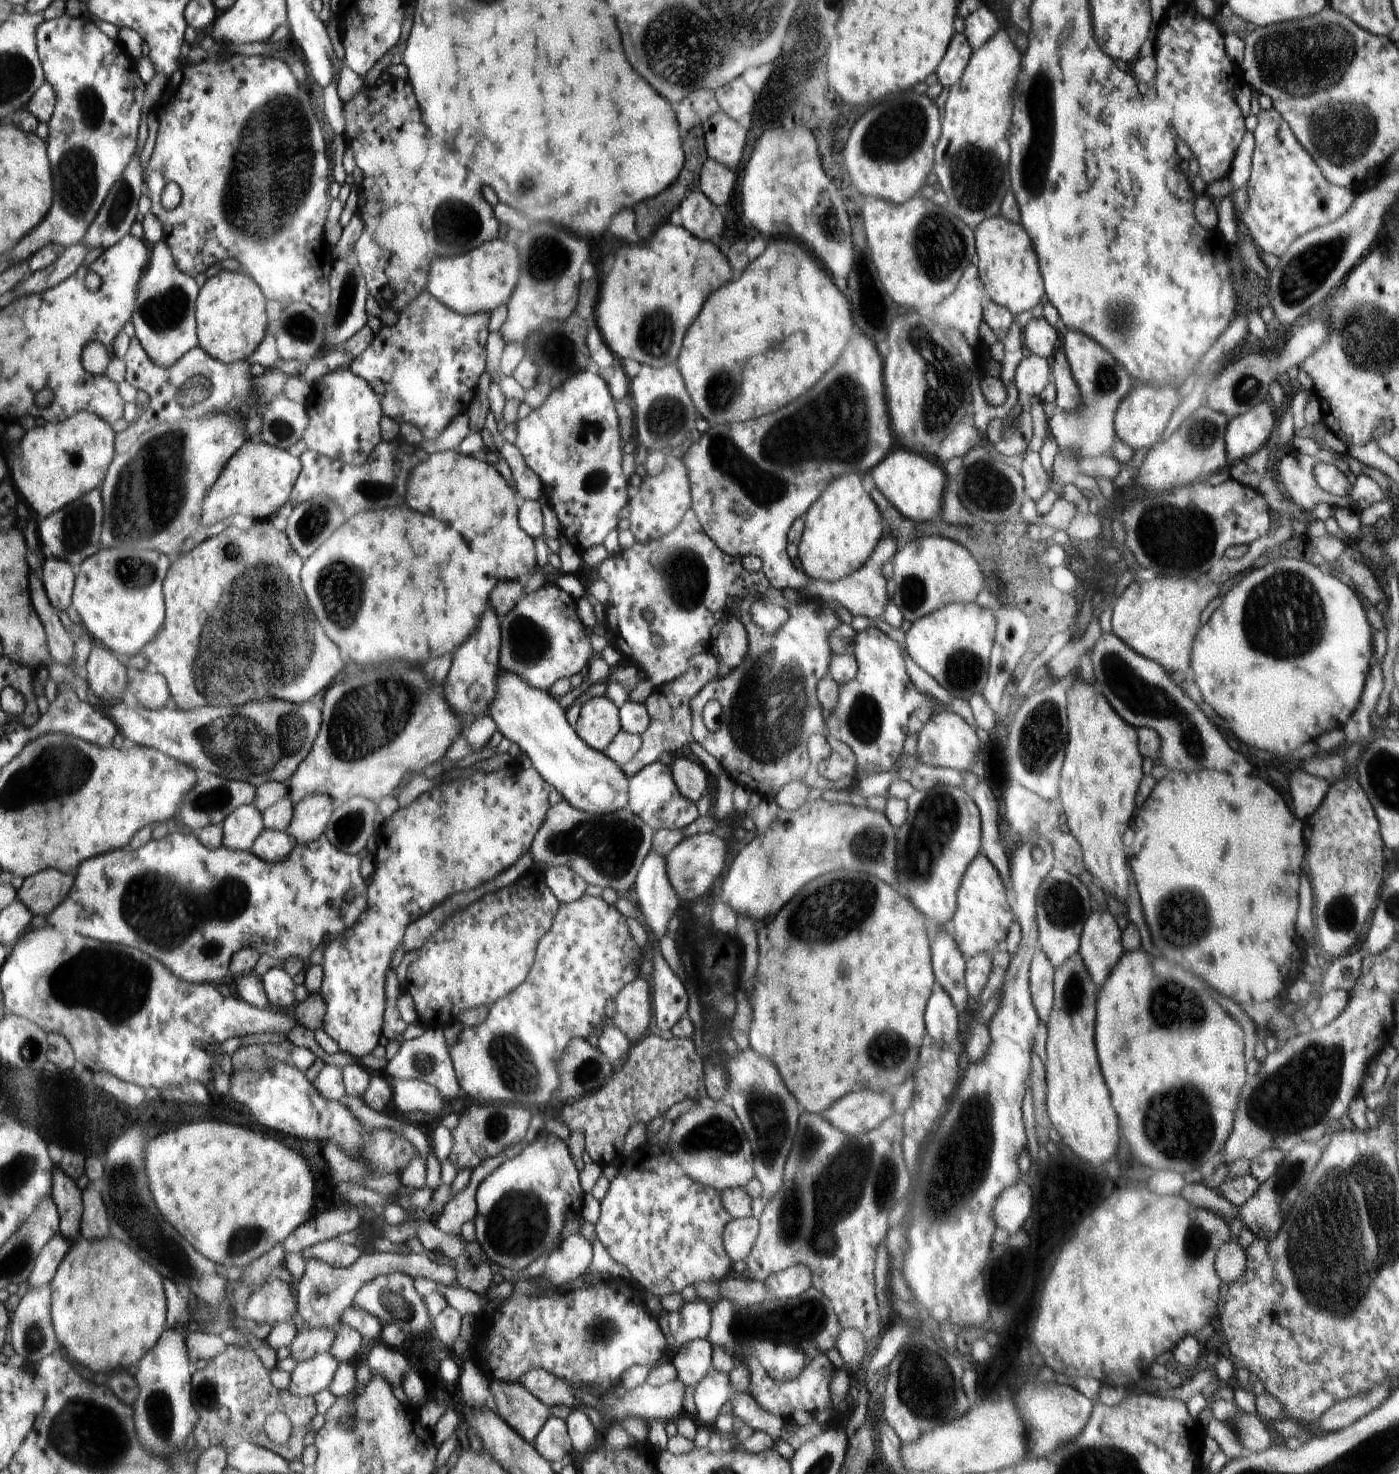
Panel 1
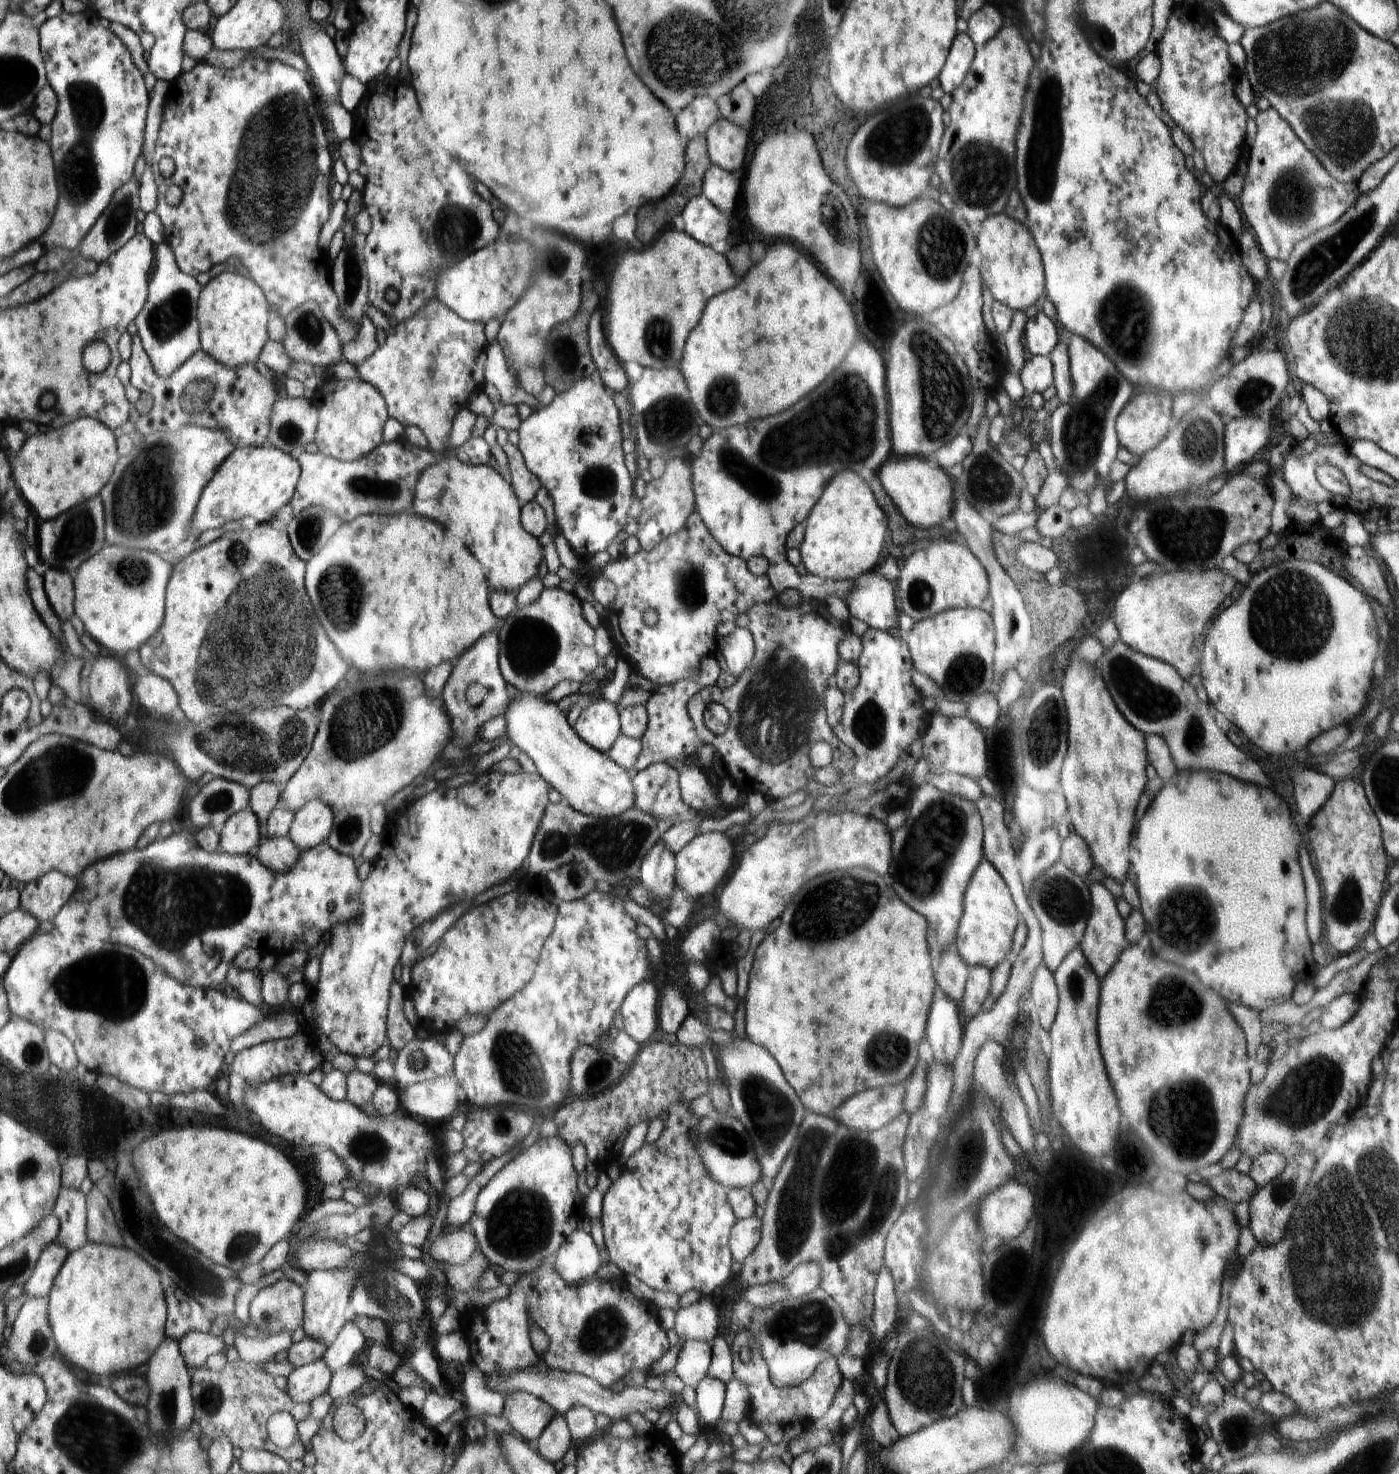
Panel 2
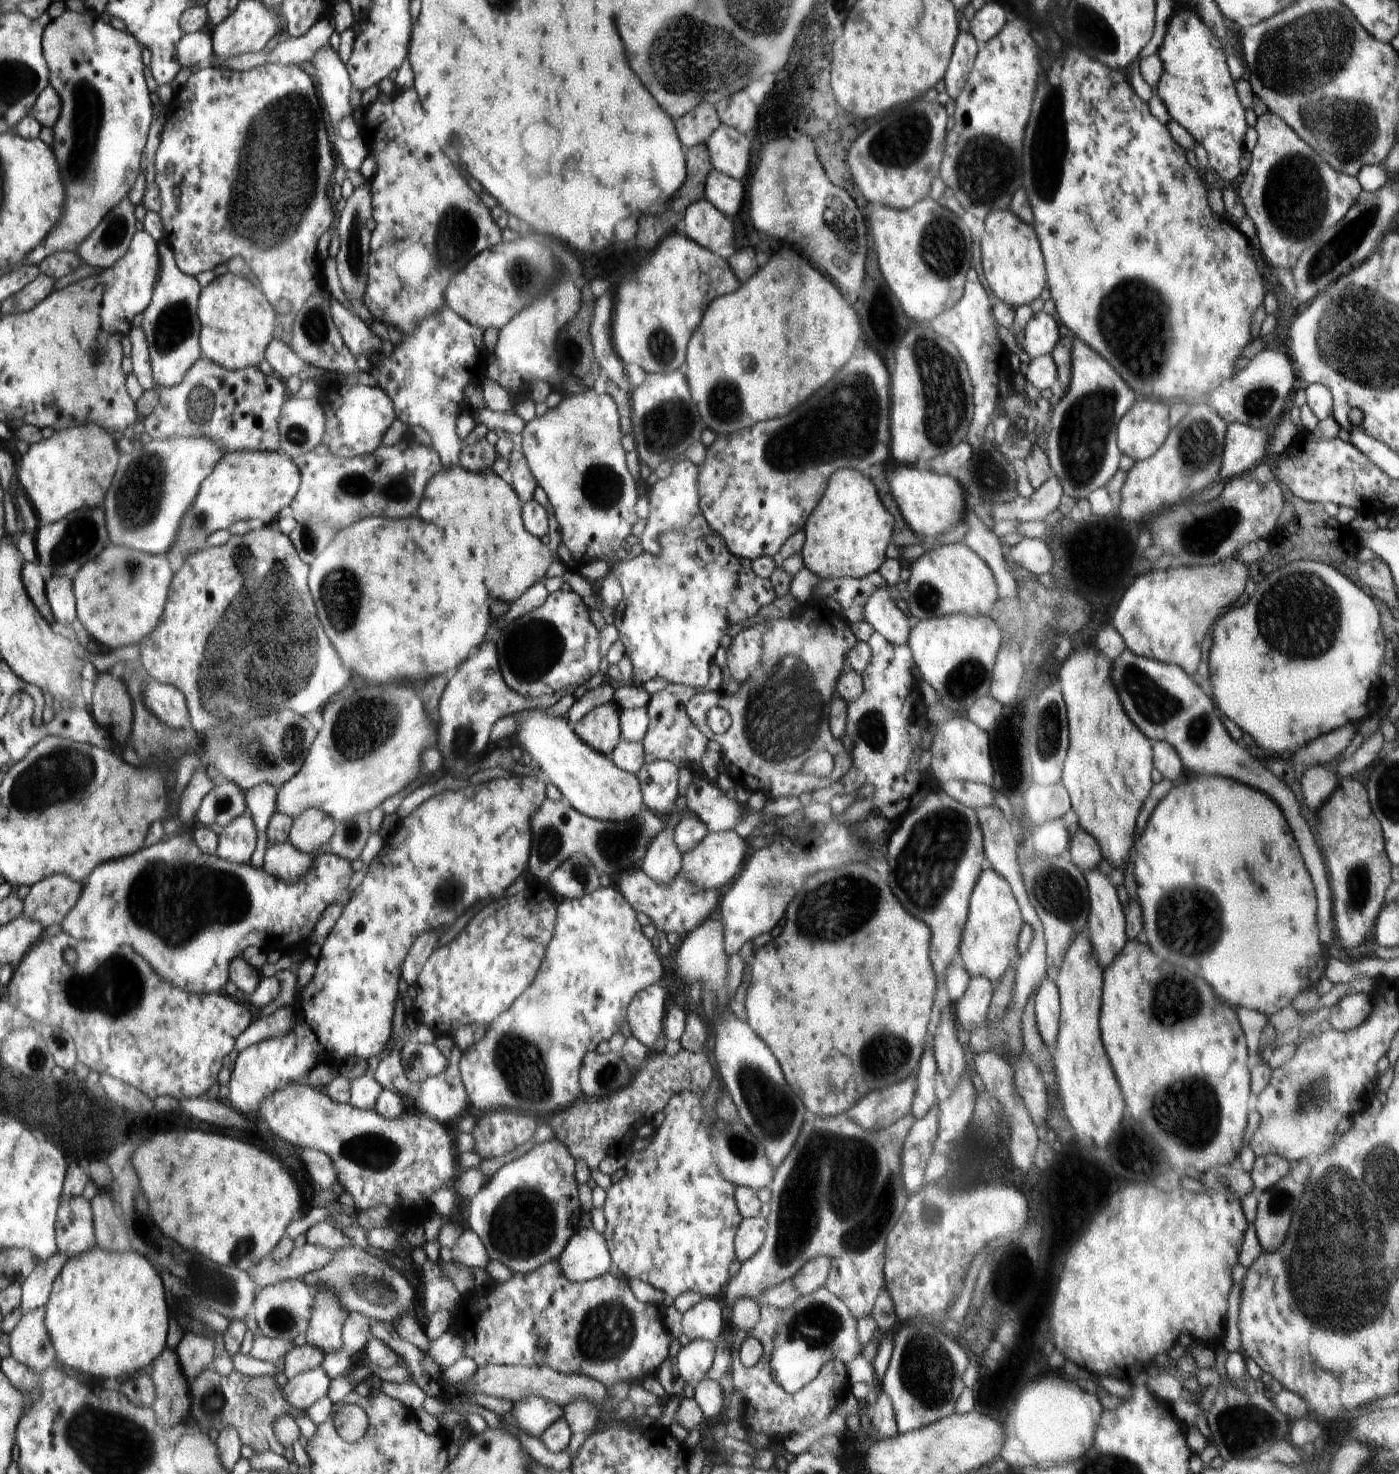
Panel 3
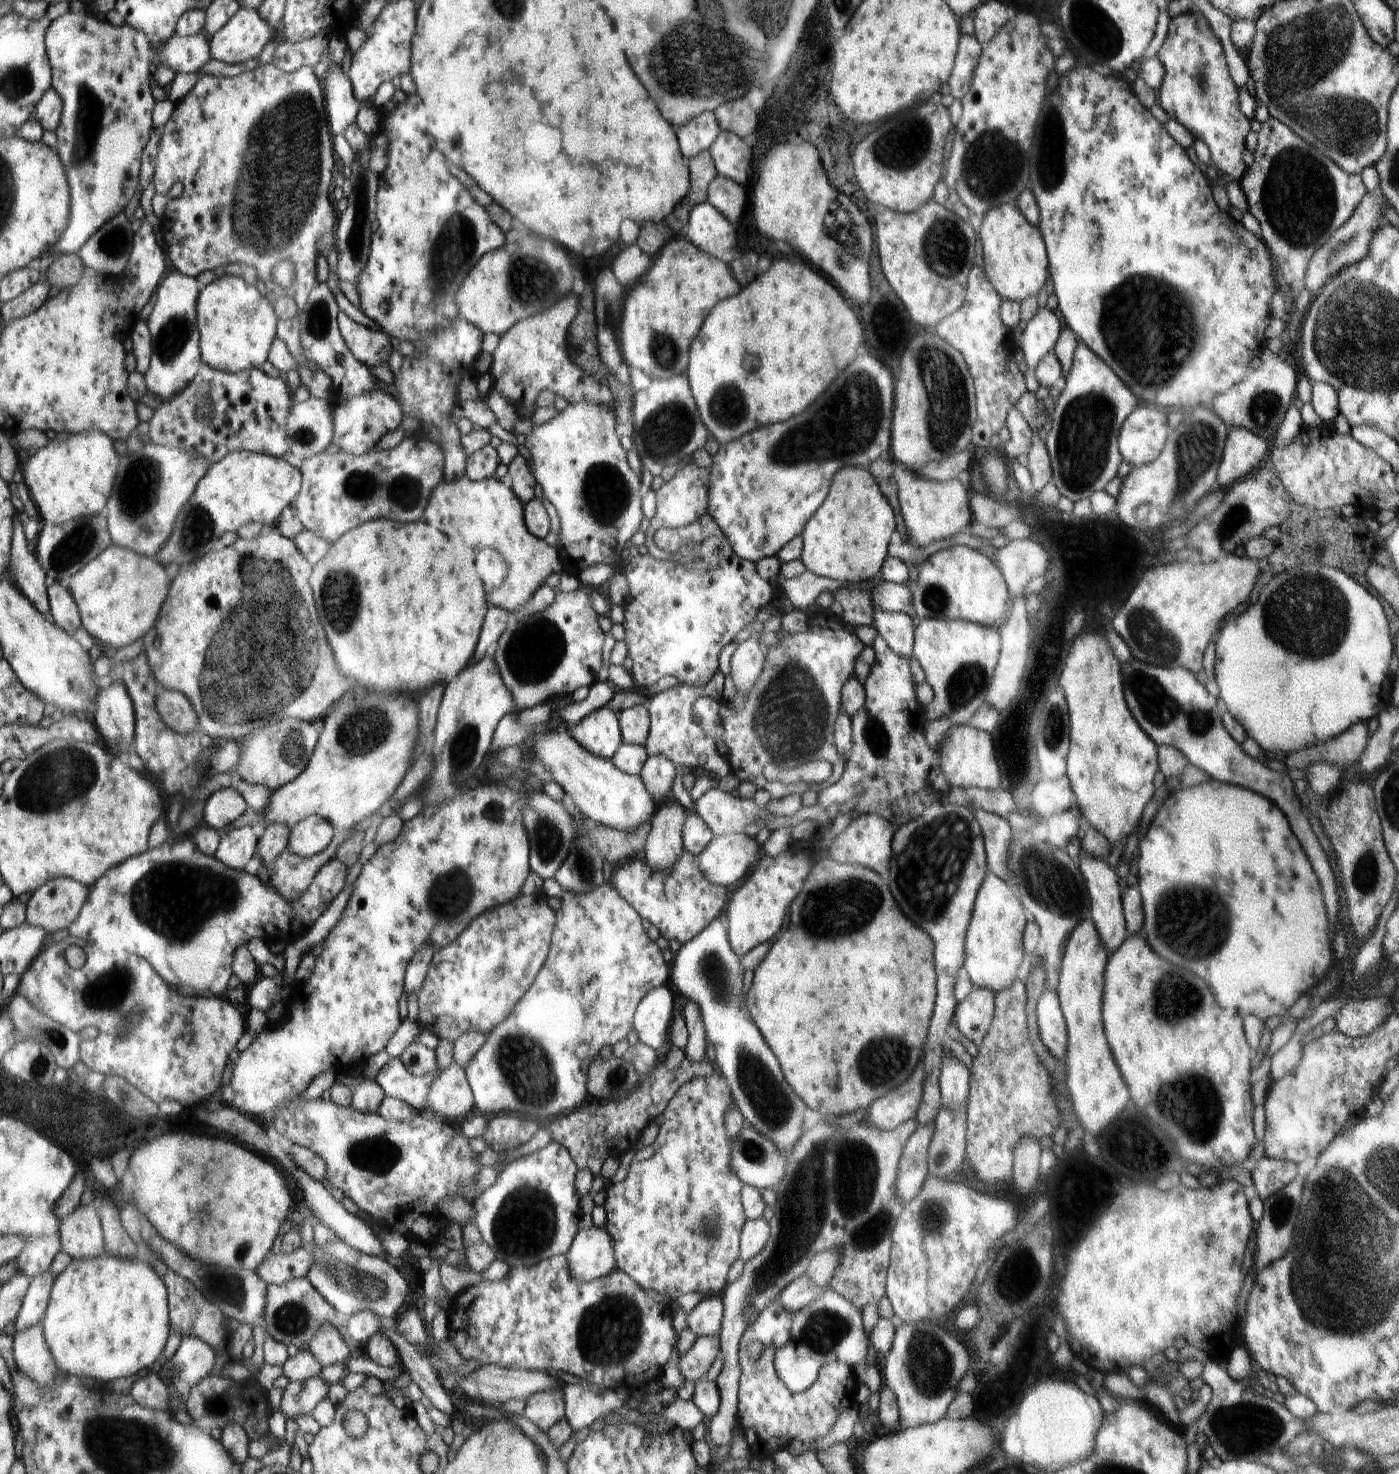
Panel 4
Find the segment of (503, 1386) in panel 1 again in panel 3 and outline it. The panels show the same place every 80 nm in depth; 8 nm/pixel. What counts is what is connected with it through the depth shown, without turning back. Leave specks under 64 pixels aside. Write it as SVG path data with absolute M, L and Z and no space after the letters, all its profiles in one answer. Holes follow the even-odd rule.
M531 1395L514 1403L510 1413L514 1415L522 1431L534 1438L541 1438L558 1418L563 1417L563 1408L540 1396Z

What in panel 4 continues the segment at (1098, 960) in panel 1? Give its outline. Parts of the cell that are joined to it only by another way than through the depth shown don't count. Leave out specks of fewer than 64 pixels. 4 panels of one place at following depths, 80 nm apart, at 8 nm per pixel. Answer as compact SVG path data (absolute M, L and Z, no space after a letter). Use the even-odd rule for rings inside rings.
M1084 852L1080 853L1080 871L1085 879L1089 898L1091 899L1091 920L1094 922L1094 928L1100 936L1100 942L1104 946L1104 950L1108 952L1108 956L1112 956L1118 948L1125 942L1128 934L1123 914L1122 898L1118 883L1118 876L1104 859L1088 856Z

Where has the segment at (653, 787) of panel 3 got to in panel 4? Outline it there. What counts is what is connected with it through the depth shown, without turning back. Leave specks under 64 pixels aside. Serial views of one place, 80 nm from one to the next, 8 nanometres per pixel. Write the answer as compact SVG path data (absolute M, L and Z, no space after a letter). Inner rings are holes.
M658 754L658 756L648 756L640 772L639 776L657 807L670 794L670 788L672 788L674 776L676 776L676 768L674 766L673 762L668 760L666 756Z

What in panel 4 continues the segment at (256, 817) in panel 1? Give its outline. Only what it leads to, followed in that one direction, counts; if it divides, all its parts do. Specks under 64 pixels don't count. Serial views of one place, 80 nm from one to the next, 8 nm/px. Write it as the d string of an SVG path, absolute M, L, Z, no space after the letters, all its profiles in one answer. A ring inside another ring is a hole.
M250 824L230 826L221 832L219 846L214 857L230 868L243 870L254 856L258 842L256 830Z

